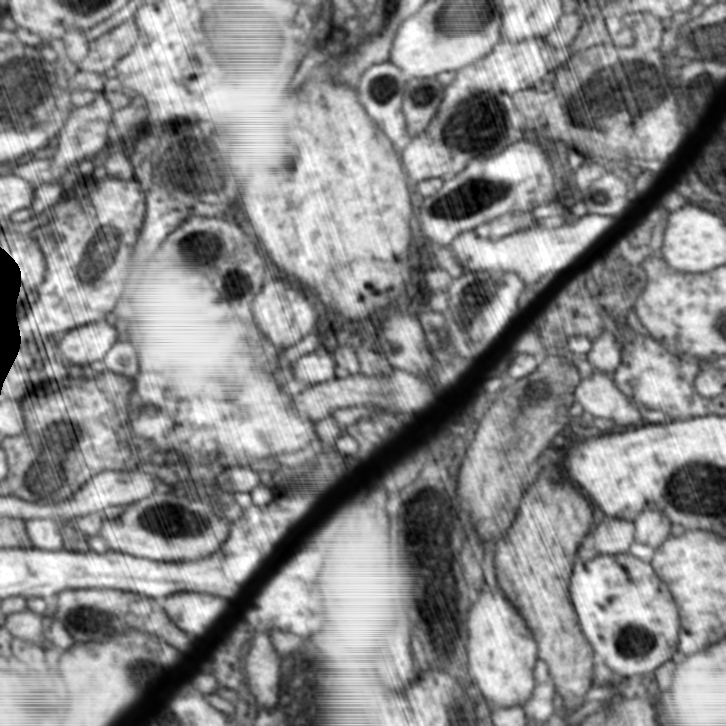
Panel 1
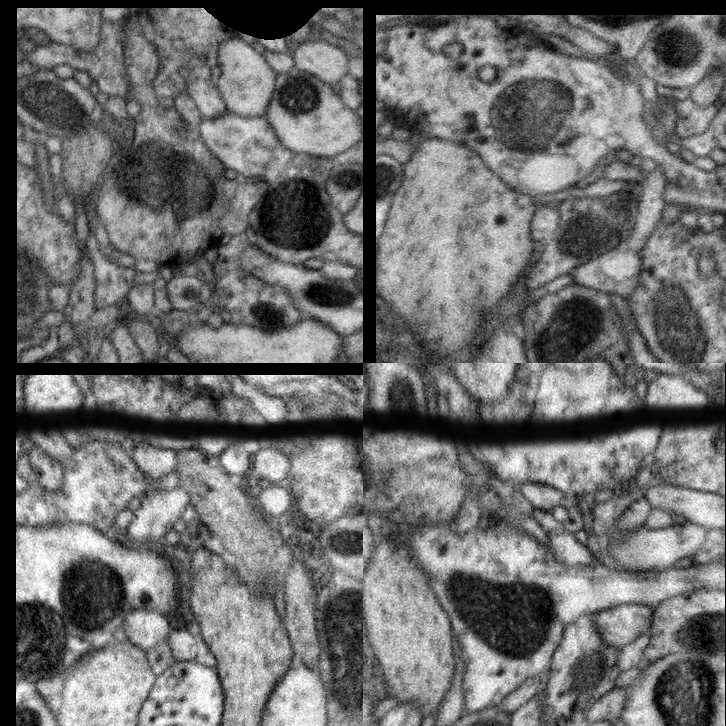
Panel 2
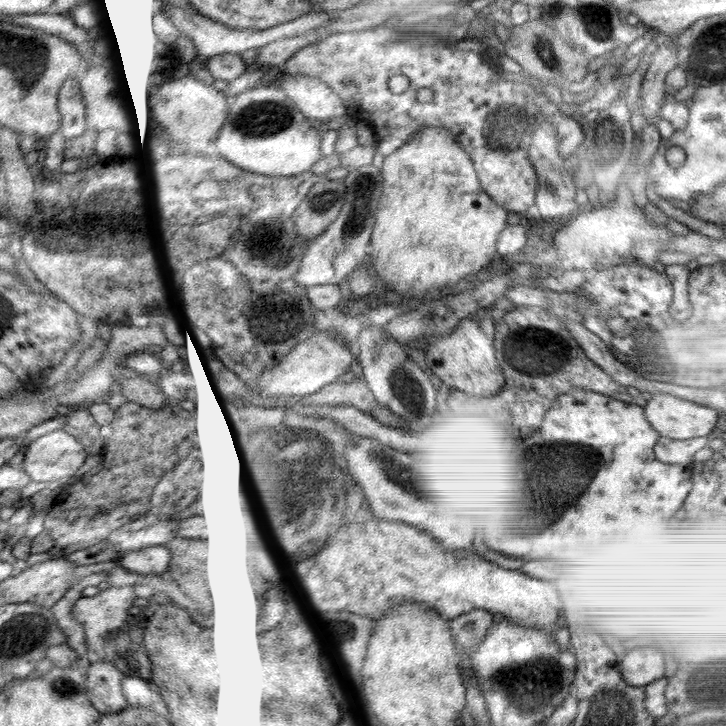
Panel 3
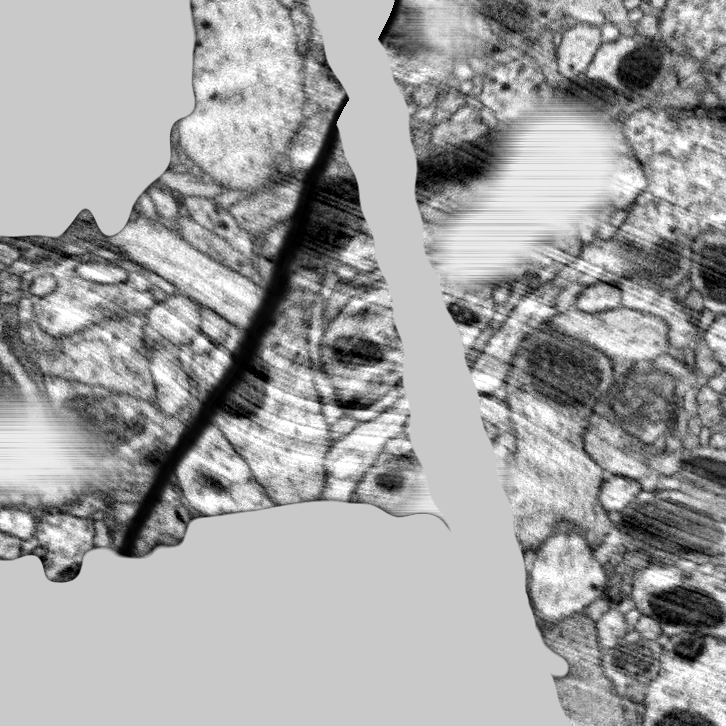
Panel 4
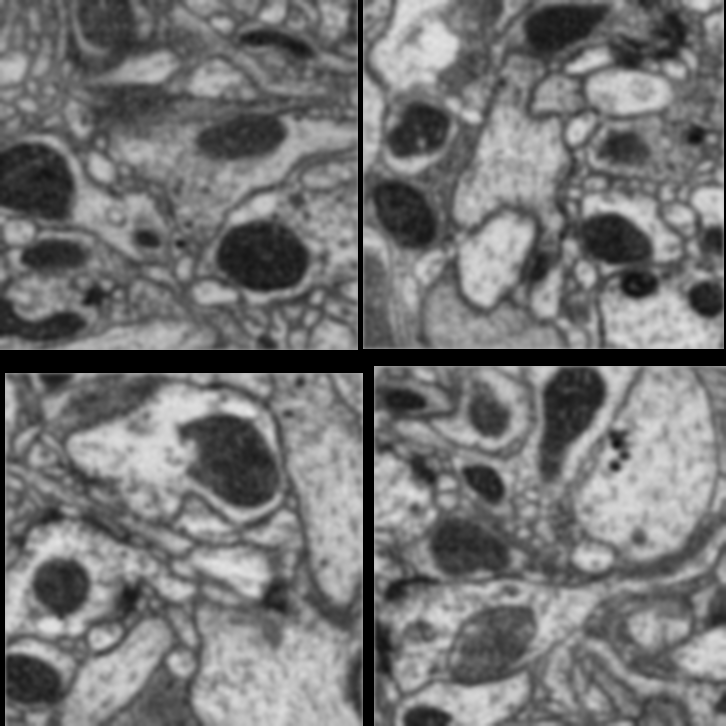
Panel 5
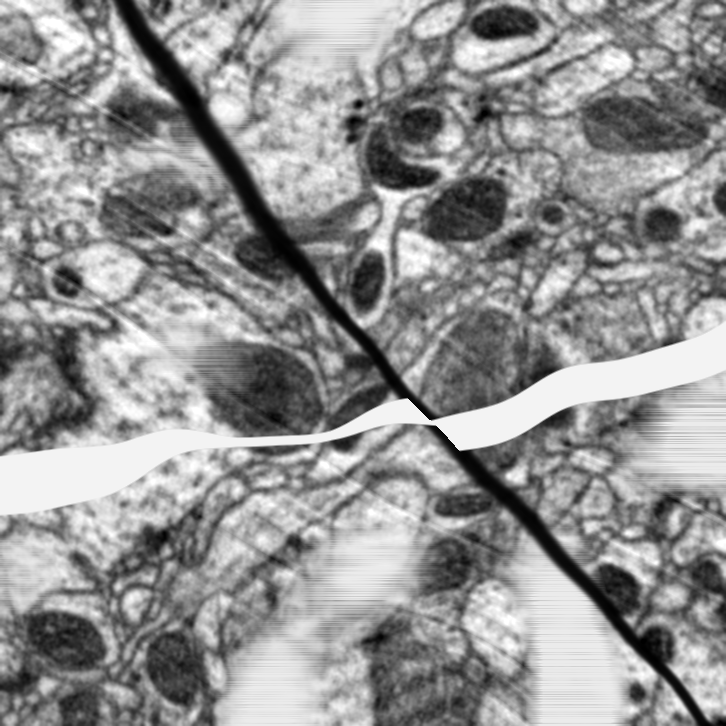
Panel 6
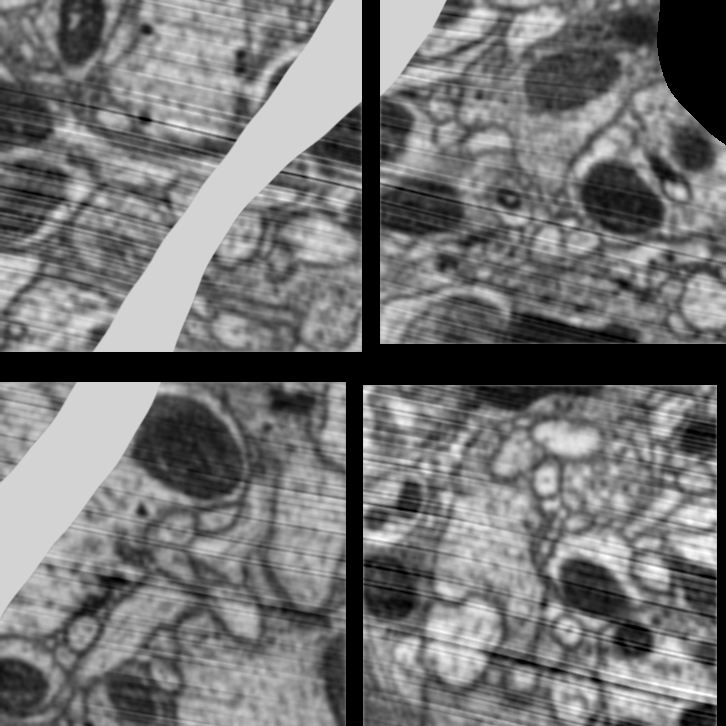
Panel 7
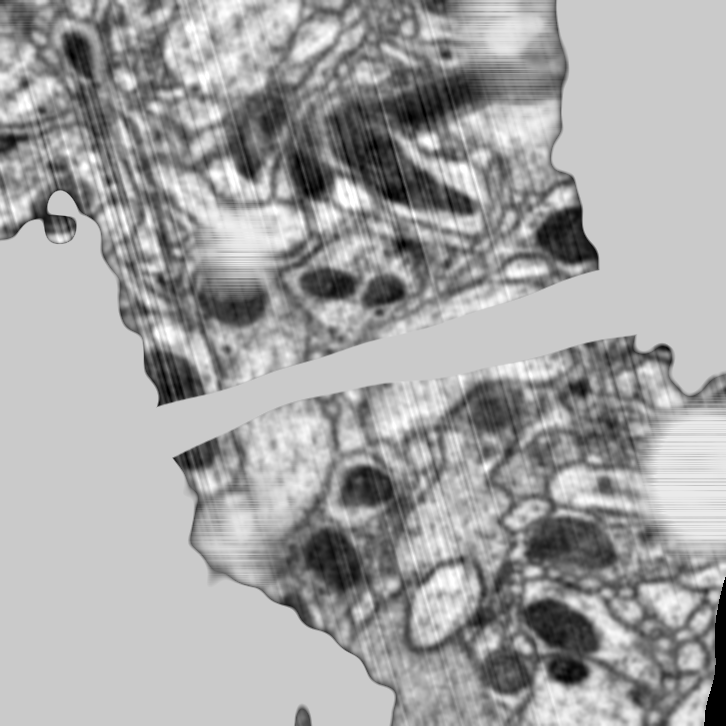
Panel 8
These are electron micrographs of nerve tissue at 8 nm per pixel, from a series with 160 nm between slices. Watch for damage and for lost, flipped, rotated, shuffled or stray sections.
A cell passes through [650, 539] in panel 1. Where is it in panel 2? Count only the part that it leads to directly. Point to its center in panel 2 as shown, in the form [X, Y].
[146, 629]

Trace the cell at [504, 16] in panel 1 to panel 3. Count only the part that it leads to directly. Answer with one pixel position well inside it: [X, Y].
[190, 111]

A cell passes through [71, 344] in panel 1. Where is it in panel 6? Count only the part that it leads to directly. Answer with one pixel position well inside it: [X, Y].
[95, 275]

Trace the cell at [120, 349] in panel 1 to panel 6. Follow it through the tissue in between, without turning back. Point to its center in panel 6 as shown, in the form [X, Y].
[51, 313]

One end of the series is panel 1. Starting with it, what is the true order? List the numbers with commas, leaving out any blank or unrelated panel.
1, 2, 3, 6, 7, 5, 8, 4

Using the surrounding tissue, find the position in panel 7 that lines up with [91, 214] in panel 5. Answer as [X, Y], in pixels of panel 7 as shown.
[448, 173]

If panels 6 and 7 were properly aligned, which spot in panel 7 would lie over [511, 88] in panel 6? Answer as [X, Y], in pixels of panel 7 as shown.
[457, 78]

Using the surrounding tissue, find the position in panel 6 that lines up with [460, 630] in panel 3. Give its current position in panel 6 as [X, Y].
[328, 527]

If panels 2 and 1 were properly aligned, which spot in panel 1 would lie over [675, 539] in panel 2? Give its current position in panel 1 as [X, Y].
[120, 528]

